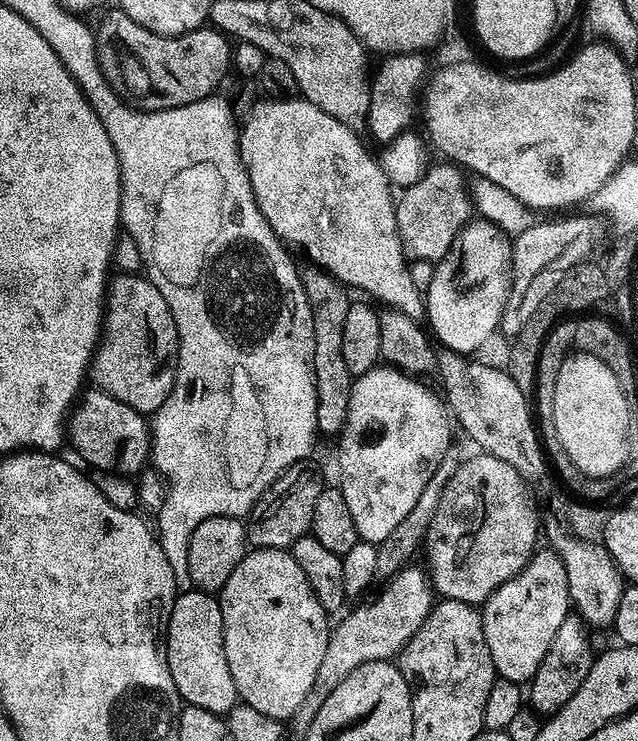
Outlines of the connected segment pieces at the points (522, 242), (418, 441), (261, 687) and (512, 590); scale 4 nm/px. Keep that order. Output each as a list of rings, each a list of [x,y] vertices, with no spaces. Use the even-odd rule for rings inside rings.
[[[568,214],[565,220],[552,220],[549,224],[539,224],[533,222],[529,224],[526,230],[522,230],[511,241],[512,245],[512,266],[510,269],[510,283],[508,286],[508,297],[506,298],[506,306],[504,313],[500,319],[500,328],[506,330],[518,330],[522,326],[526,326],[526,320],[518,320],[522,316],[518,316],[518,304],[522,302],[520,296],[526,290],[526,284],[530,282],[530,278],[536,280],[554,280],[554,278],[565,277],[565,269],[574,269],[577,264],[583,264],[589,259],[588,256],[596,248],[596,240],[600,240],[604,236],[604,224],[600,220],[595,220],[592,216],[572,216],[576,214]]]
[[[391,366],[374,367],[353,379],[350,410],[346,410],[344,429],[338,433],[340,472],[344,475],[338,481],[338,487],[346,498],[346,506],[350,506],[350,514],[354,514],[354,526],[361,541],[380,545],[383,540],[390,538],[390,534],[394,534],[398,522],[402,522],[402,518],[414,510],[414,502],[418,502],[426,482],[430,482],[434,470],[438,470],[438,462],[442,462],[450,450],[448,442],[452,436],[448,430],[449,413],[441,397],[434,396],[420,384],[423,383]]]
[[[283,548],[249,551],[242,562],[234,566],[234,574],[226,578],[226,586],[222,586],[218,599],[222,610],[226,662],[230,662],[230,678],[234,678],[237,697],[266,718],[291,721],[306,694],[310,694],[310,686],[314,686],[318,666],[326,654],[330,631],[329,613],[324,611],[318,598],[314,598],[314,590],[310,590],[302,566],[294,562],[291,551]]]
[[[548,546],[533,552],[530,562],[522,571],[514,574],[510,582],[502,582],[502,586],[498,586],[494,594],[490,594],[490,598],[482,605],[482,615],[486,646],[490,646],[490,658],[494,662],[499,679],[509,680],[521,686],[531,681],[538,666],[542,666],[542,658],[546,658],[546,650],[550,650],[550,642],[554,642],[554,634],[558,634],[558,626],[562,626],[562,622],[569,619],[570,598],[562,560]]]

